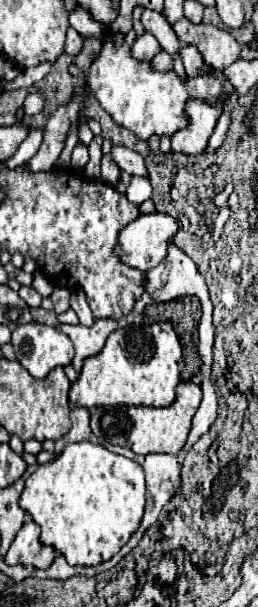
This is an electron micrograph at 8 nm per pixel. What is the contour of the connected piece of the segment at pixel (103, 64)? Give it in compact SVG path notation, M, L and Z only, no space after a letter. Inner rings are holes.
M111 30L103 34L103 46L87 70L87 90L99 100L103 110L119 126L131 130L139 140L145 142L153 134L159 138L173 136L175 132L187 128L189 118L185 114L185 104L191 98L209 104L215 104L223 98L223 86L227 82L223 70L215 70L209 64L203 64L199 76L187 76L187 80L181 80L175 70L159 72L151 66L149 60L135 58L125 36L125 32Z

